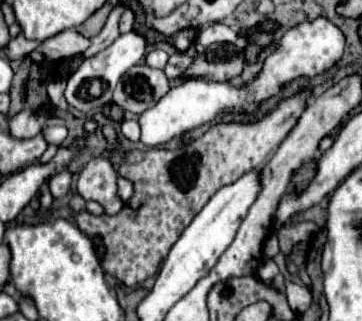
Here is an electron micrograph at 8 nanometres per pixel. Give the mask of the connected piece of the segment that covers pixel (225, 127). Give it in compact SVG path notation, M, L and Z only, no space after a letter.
M303 89L277 103L273 111L255 121L213 123L207 133L185 147L175 149L149 149L133 151L127 155L119 173L133 181L135 195L113 217L97 217L81 223L87 237L101 241L105 253L101 255L103 269L121 279L125 285L135 287L159 271L161 261L181 237L183 229L207 205L217 189L237 181L245 171L263 167L271 153L283 143L289 131L297 125L301 113L311 99L311 89Z

